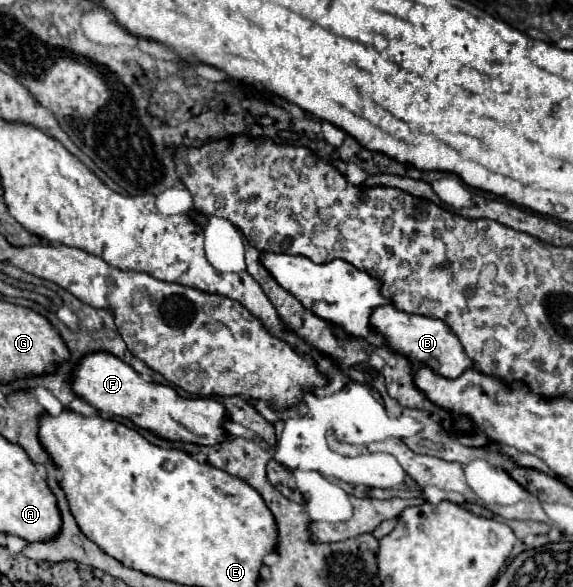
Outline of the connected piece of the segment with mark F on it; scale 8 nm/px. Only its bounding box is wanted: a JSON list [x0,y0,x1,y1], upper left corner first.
[72,355,230,445]

